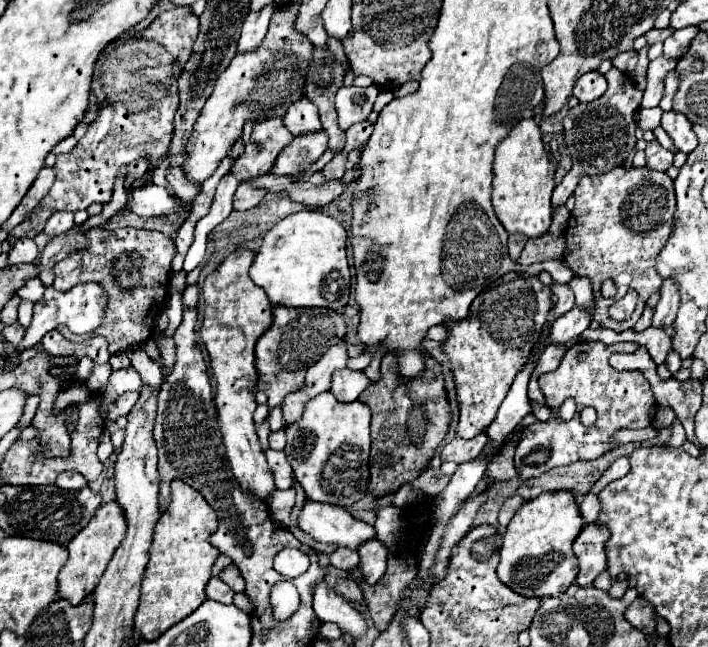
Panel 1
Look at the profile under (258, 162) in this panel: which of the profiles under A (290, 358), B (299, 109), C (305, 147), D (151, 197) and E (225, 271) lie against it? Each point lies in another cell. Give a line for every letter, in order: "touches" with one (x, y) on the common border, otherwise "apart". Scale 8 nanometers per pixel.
A: apart
B: touches (286, 128)
C: touches (281, 153)
D: apart
E: apart

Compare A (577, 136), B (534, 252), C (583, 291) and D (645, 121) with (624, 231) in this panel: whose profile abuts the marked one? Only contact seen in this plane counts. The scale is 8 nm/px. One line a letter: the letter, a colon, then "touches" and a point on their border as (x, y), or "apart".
A: touches (595, 174)
B: touches (563, 245)
C: touches (592, 290)
D: apart

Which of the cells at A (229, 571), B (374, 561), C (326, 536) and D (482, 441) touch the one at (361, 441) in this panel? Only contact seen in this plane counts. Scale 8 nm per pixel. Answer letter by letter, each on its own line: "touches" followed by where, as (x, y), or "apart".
A: apart
B: apart
C: touches (326, 503)
D: apart

